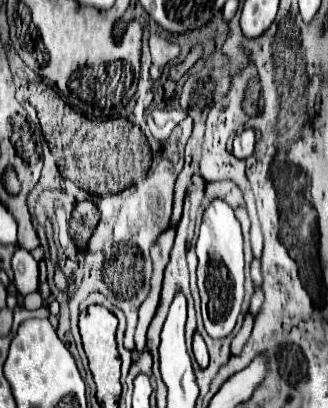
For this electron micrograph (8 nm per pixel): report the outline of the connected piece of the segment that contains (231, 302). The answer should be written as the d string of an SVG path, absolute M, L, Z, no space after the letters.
M213 200L203 214L203 224L197 240L197 284L201 292L201 312L205 330L211 338L225 338L233 332L245 296L243 274L243 236L233 208L223 200Z

